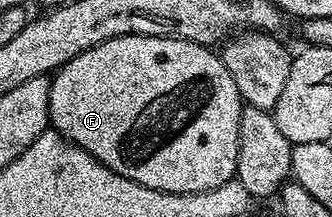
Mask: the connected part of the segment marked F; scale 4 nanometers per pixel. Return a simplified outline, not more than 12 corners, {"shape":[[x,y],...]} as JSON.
{"shape":[[125,35],[50,79],[50,127],[173,195],[235,178],[211,48]]}

